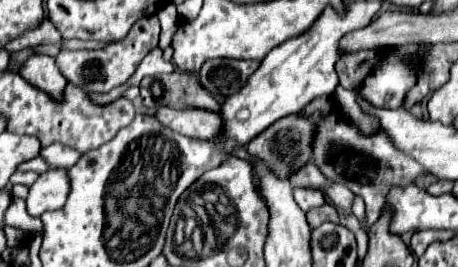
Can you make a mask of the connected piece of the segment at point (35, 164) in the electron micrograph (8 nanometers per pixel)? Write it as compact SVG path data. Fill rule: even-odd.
M38 156L38 158L33 158L32 160L20 164L17 171L34 171L38 172L38 174L44 174L44 172L48 172L49 169L50 167L48 166L48 162L46 162L42 156Z

